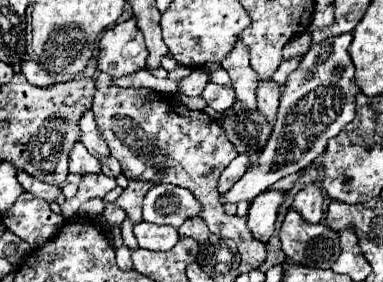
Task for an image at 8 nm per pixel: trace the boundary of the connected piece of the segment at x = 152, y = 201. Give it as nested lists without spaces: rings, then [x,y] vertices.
[[[171,184],[153,186],[143,200],[143,220],[153,224],[169,224],[179,228],[185,220],[197,216],[201,204],[193,200],[189,190],[173,188]]]

